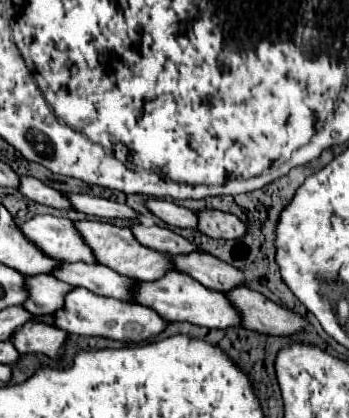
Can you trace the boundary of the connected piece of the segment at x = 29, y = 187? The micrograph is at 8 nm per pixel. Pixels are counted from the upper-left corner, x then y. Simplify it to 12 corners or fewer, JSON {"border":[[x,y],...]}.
{"border":[[21,177],[19,191],[55,209],[73,209],[65,193],[35,177]]}

